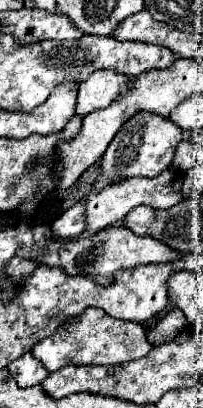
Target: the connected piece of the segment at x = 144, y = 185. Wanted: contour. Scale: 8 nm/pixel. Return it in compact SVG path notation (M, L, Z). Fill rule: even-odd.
M168 168L168 170L164 170L162 174L158 174L154 178L130 178L122 184L110 184L100 192L90 190L82 198L84 208L86 208L84 210L84 214L86 214L86 232L96 234L98 230L106 228L106 226L112 226L112 224L124 220L126 214L132 208L140 206L140 204L146 204L146 206L152 206L152 208L162 208L162 210L178 204L182 200L182 192L180 192L182 190L182 176L184 174L180 170Z

